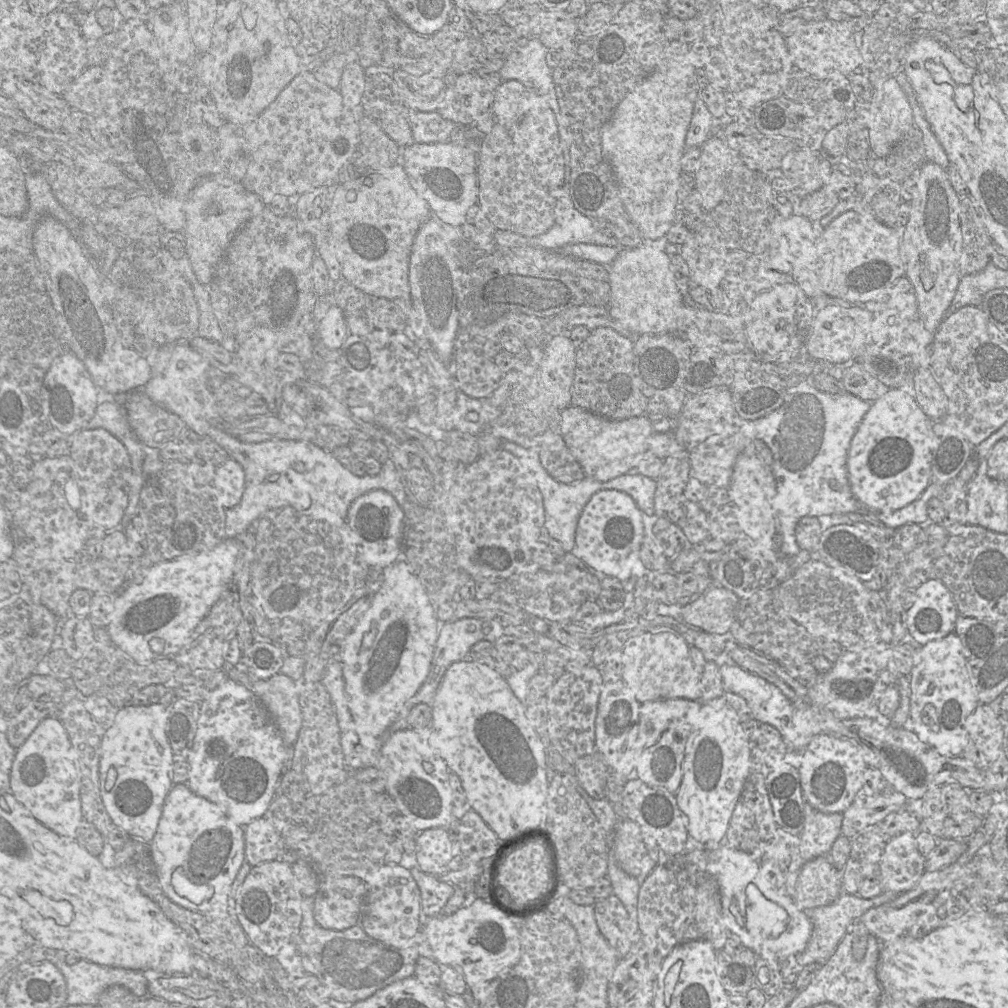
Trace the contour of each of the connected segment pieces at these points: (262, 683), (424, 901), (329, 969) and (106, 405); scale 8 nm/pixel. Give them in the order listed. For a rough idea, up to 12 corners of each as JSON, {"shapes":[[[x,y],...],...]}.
{"shapes":[[[237,665],[228,679],[261,701],[292,749],[303,726],[298,684],[281,673],[254,678]],[[410,869],[425,918],[440,914],[455,886]],[[303,902],[297,950],[330,999],[356,1003],[414,975],[396,948],[360,923],[323,928]],[[103,397],[84,429],[103,428],[125,446],[132,464],[128,504],[119,527],[135,513],[145,484],[146,448],[119,399]]]}

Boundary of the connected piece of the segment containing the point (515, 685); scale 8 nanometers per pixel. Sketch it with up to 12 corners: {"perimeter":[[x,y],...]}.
{"perimeter":[[536,643],[503,655],[513,667],[506,679],[524,704],[530,679],[540,670],[545,651]]}

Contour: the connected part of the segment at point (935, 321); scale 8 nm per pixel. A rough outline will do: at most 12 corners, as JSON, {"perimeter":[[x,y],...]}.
{"perimeter":[[924,162],[901,232],[905,276],[934,335],[960,282],[960,197]]}

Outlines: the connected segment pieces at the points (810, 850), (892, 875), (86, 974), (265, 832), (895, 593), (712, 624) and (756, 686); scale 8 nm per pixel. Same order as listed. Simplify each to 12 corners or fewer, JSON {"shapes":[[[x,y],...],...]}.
{"shapes":[[[804,799],[803,864],[829,856],[843,813],[824,813]],[[915,835],[885,845],[883,893],[907,892],[923,875]],[[87,960],[56,961],[67,987],[67,1005],[97,1005],[120,985],[148,996],[142,971]],[[265,818],[244,828],[252,867],[279,858],[281,833]],[[905,524],[886,543],[882,599],[901,613],[901,593],[933,579],[923,526]],[[713,584],[679,608],[709,633],[730,632],[740,598]],[[739,665],[719,667],[725,692],[743,697],[759,723],[797,738],[794,704]]]}

